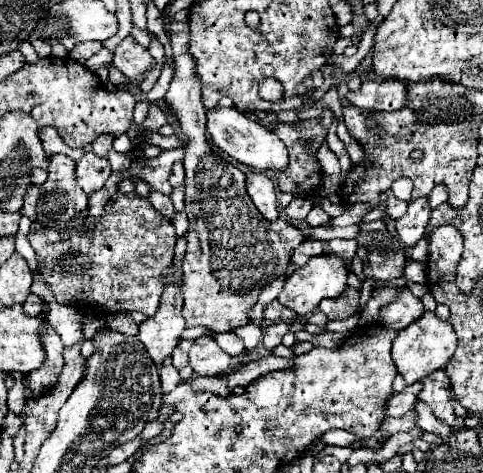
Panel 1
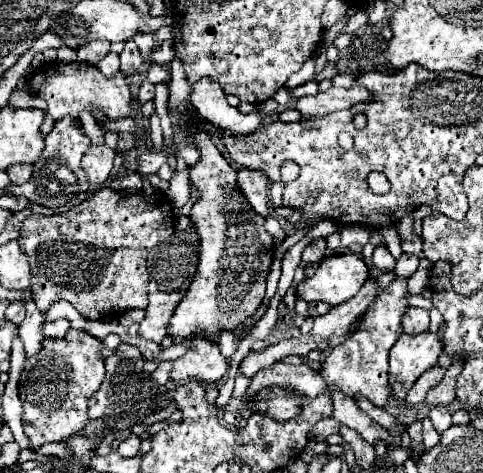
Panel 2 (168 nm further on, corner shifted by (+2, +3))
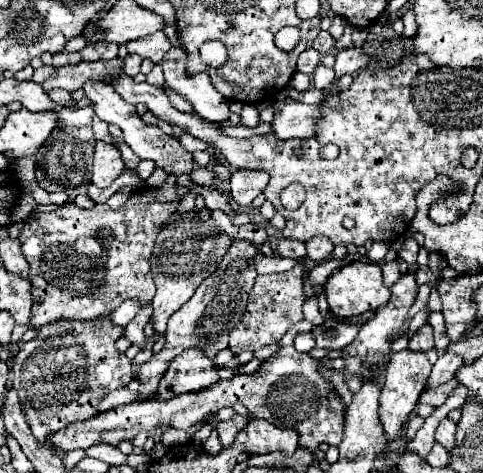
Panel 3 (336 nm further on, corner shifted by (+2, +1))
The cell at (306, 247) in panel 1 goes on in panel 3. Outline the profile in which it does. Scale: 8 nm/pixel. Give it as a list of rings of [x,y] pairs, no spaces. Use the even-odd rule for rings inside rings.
[[[317,236],[307,242],[307,256],[313,262],[325,262],[327,258],[331,258],[331,250],[333,250],[333,244],[325,236]]]

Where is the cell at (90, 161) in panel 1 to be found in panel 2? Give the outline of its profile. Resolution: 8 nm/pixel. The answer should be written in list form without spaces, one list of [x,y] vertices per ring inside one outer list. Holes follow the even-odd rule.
[[[107,144],[91,146],[85,152],[81,166],[87,172],[91,186],[99,186],[107,180],[111,168],[113,168],[113,160],[115,160],[115,150],[109,148]]]

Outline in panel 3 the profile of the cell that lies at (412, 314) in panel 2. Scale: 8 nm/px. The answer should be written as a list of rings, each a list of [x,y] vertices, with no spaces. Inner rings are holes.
[[[423,324],[409,340],[411,350],[429,350],[433,348],[433,328],[429,324]]]

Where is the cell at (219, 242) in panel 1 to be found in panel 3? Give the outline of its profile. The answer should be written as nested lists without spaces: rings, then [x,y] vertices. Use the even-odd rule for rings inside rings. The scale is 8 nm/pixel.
[[[233,240],[233,244],[229,246],[227,254],[223,256],[219,268],[211,276],[207,276],[201,282],[201,286],[195,290],[191,300],[185,302],[185,306],[181,306],[181,310],[177,310],[169,318],[167,330],[165,330],[167,342],[165,342],[163,350],[159,354],[153,354],[151,360],[147,360],[139,370],[139,380],[143,382],[143,388],[139,390],[139,394],[143,398],[149,398],[151,394],[157,392],[157,382],[161,380],[161,374],[165,374],[169,362],[177,354],[181,354],[185,348],[191,348],[191,346],[203,348],[211,360],[215,358],[215,354],[219,350],[227,348],[233,326],[237,326],[237,322],[241,322],[241,314],[245,314],[245,302],[247,302],[253,282],[257,278],[255,258],[259,254],[261,252],[259,252],[257,244],[247,242],[247,240]]]

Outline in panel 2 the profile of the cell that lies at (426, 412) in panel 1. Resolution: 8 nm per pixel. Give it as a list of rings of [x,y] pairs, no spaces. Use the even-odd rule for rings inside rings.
[[[423,418],[421,422],[423,422],[423,446],[425,446],[425,450],[429,450],[429,448],[433,448],[437,444],[439,434],[433,430],[429,418]]]

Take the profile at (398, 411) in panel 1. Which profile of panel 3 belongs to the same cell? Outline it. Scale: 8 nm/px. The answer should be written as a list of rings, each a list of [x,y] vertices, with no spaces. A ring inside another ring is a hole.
[[[443,354],[443,356],[439,356],[439,360],[435,362],[435,366],[431,370],[427,386],[435,388],[435,386],[441,386],[441,384],[453,380],[457,368],[461,368],[461,366],[463,366],[463,360],[459,356],[455,356],[455,354]]]

